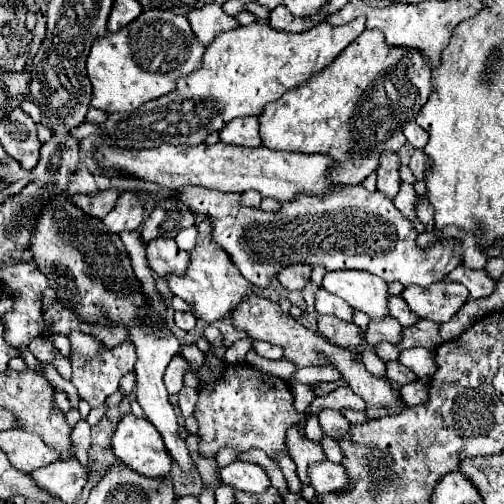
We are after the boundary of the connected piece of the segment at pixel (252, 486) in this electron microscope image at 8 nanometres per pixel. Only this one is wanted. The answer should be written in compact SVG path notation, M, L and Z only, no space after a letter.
M246 461L230 463L220 471L220 477L224 483L248 493L264 493L270 487L270 479L264 469Z

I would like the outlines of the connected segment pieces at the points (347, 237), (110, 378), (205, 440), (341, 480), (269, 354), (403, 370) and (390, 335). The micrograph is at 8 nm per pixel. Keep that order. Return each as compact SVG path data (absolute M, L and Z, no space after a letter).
M362 185L350 187L338 187L336 193L320 195L320 197L296 197L296 201L290 201L282 205L278 213L266 213L262 209L250 209L242 207L238 203L238 193L220 193L212 189L200 189L200 187L188 187L176 195L182 203L186 203L194 213L200 213L212 221L212 235L214 241L226 249L234 265L240 269L240 273L254 283L256 287L268 287L270 281L276 277L276 273L288 265L294 263L308 263L308 265L324 265L328 271L338 269L356 269L356 271L368 271L378 277L382 277L386 283L400 281L402 285L420 285L428 287L432 283L442 281L452 269L456 269L462 263L462 245L454 239L436 241L430 247L422 249L416 245L418 231L412 227L412 223L394 207L392 199L384 197L382 193L370 193Z
M72 333L70 345L72 345L72 385L78 389L80 399L86 401L90 407L104 405L106 397L118 389L120 379L134 371L136 351L130 341L108 351L94 337L84 335L84 333Z
M248 363L226 365L216 381L200 387L194 415L198 419L198 453L202 457L216 457L222 447L230 447L236 453L262 449L276 461L276 455L286 451L288 429L298 427L304 437L306 425L306 413L296 411L290 385L284 379L266 375Z
M322 461L310 465L308 477L316 493L340 493L348 491L348 473L342 465L334 465L330 461Z
M254 341L254 351L266 359L280 359L284 355L284 349L280 349L278 345L266 343L266 341Z
M396 361L396 363L386 363L386 377L388 377L390 381L400 383L400 385L406 385L406 383L418 379L408 367L404 367L404 365L398 363L398 361Z
M386 317L384 321L370 321L368 333L366 333L366 343L370 347L374 347L382 341L388 341L394 345L402 341L402 325L396 319Z

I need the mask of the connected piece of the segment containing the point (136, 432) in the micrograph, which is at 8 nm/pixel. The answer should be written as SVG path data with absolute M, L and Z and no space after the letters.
M132 413L126 415L112 437L112 449L116 457L146 477L168 477L172 459L160 441L160 433L146 419L138 419Z

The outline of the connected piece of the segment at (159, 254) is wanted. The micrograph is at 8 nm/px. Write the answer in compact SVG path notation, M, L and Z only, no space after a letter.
M154 239L146 245L148 263L160 279L168 279L170 275L184 275L188 269L190 255L176 247L174 239Z

